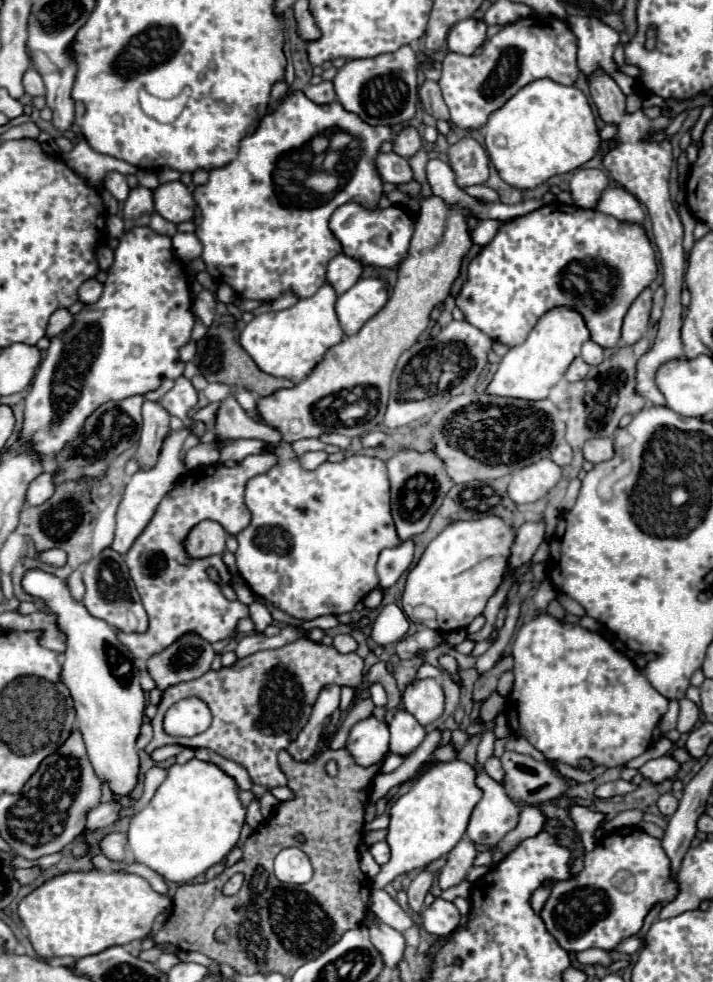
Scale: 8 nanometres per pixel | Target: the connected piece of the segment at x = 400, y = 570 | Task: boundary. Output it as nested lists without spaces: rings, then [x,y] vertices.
[[[404,540],[394,548],[386,548],[380,552],[378,556],[378,576],[380,576],[380,588],[386,590],[390,588],[412,564],[412,556],[414,556],[414,542],[412,540]]]

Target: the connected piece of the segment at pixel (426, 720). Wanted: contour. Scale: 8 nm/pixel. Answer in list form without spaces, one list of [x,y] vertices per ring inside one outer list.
[[[434,678],[414,680],[408,684],[402,702],[422,726],[428,726],[444,712],[444,690]]]

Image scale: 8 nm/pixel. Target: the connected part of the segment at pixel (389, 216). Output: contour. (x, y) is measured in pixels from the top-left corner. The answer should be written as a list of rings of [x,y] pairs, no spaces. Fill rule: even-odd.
[[[352,200],[336,208],[328,226],[334,238],[340,242],[342,254],[358,260],[362,266],[394,270],[408,256],[408,246],[410,246],[410,238],[416,226],[416,218],[404,206],[398,206],[398,204],[392,204],[382,210],[382,208],[368,208]],[[348,218],[352,218],[350,224],[346,224]]]

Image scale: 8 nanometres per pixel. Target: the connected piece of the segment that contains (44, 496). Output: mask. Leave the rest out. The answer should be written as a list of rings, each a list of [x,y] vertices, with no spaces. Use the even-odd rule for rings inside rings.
[[[44,472],[34,482],[30,482],[28,492],[26,492],[26,502],[32,504],[32,506],[40,506],[42,502],[46,502],[50,498],[50,494],[54,492],[54,488],[56,488],[54,474]]]

